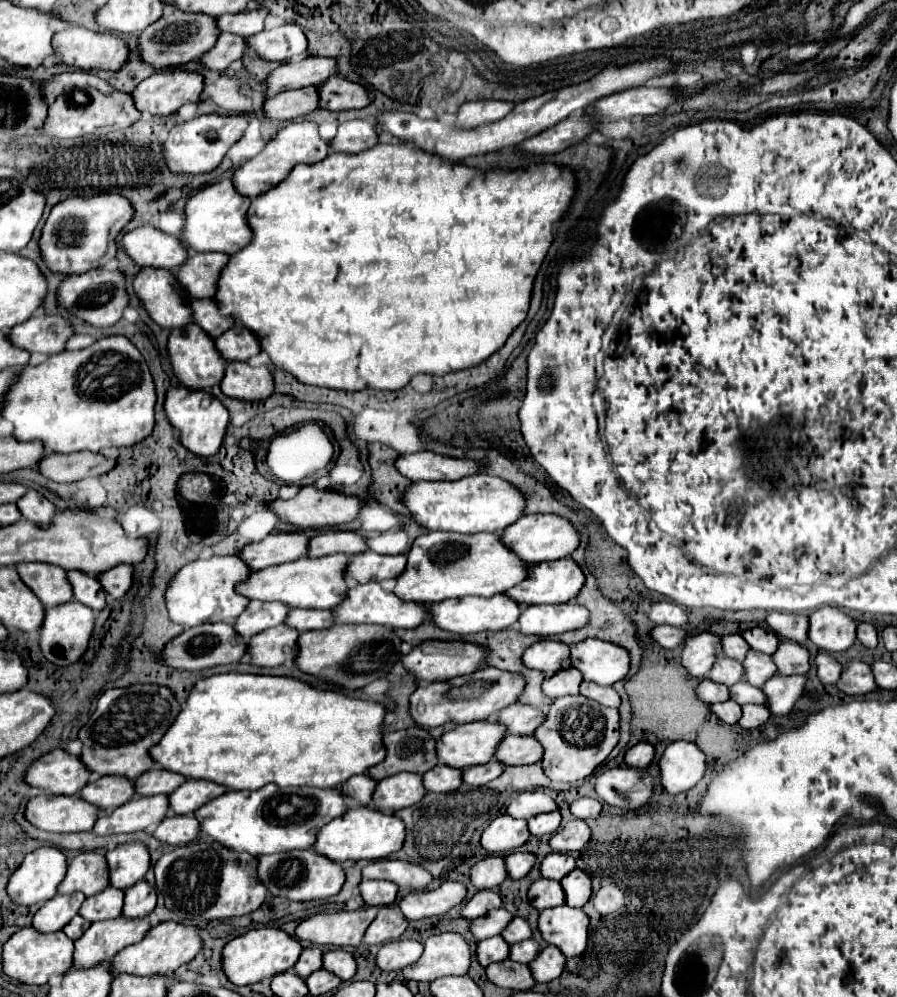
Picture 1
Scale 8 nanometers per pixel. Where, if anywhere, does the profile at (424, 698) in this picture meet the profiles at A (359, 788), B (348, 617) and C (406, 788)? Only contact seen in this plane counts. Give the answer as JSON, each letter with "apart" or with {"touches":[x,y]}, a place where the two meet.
{"A":"apart","B":"apart","C":"apart"}

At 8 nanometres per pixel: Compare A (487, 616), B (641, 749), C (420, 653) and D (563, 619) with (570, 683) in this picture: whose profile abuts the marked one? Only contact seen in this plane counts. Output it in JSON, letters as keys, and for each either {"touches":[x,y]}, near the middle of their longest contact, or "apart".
{"A":"apart","B":"apart","C":"apart","D":"apart"}

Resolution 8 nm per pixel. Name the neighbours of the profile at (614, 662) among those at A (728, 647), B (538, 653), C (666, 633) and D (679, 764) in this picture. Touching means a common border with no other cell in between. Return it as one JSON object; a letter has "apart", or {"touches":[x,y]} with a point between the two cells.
{"A":"apart","B":{"touches":[568,656]},"C":"apart","D":"apart"}

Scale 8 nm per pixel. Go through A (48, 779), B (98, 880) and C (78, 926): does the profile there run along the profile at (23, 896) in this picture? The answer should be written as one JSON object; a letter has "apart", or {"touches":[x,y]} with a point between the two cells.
{"A":"apart","B":{"touches":[63,877]},"C":"apart"}

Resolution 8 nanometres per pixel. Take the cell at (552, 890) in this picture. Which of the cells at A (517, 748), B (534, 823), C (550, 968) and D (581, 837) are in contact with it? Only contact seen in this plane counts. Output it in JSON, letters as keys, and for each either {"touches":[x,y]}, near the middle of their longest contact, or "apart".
{"A":"apart","B":"apart","C":"apart","D":"apart"}

